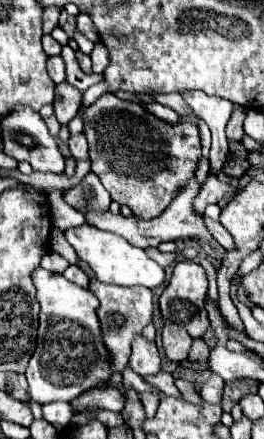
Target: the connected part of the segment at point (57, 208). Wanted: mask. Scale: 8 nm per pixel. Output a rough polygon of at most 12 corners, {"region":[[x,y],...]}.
{"region":[[63,192],[48,195],[53,226],[61,230],[87,224],[85,216],[65,204]]}

